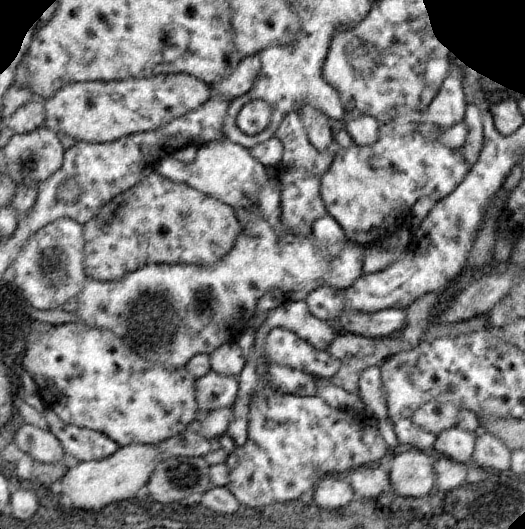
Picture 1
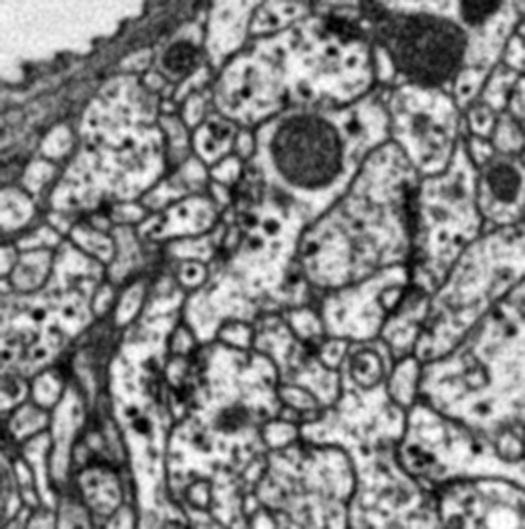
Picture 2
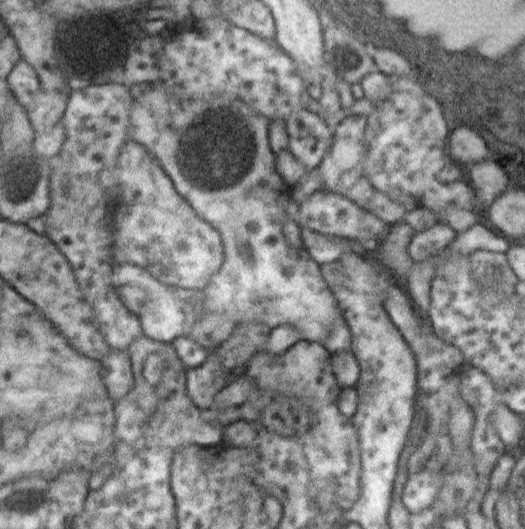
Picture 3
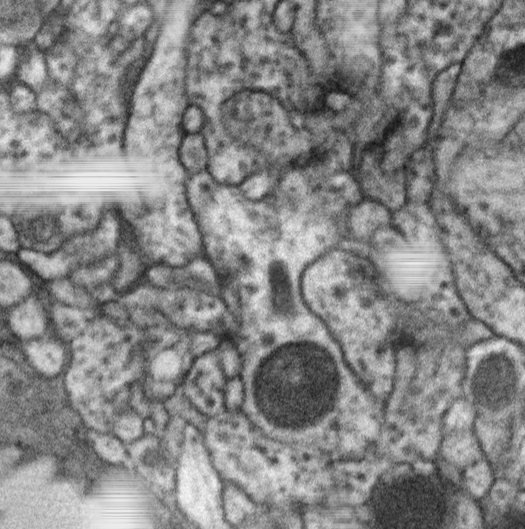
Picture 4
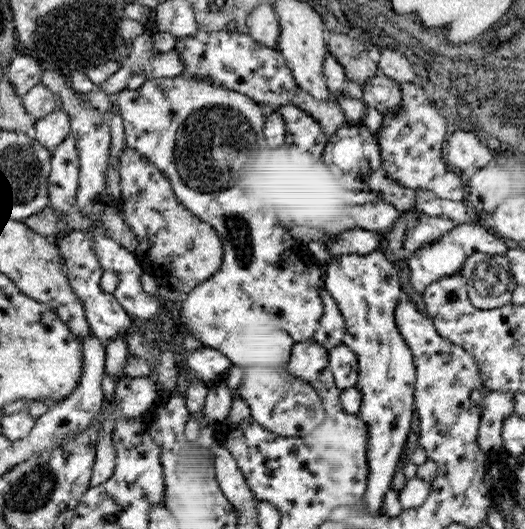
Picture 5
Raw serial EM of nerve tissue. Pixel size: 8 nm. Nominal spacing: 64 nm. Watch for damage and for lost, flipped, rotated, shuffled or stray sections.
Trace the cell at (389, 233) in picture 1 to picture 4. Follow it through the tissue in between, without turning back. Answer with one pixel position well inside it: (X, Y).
(245, 50)

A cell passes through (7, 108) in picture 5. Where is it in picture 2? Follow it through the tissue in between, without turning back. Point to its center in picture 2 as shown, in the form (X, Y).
(507, 140)

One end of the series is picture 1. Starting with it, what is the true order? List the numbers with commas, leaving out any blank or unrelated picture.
1, 2, 3, 4, 5

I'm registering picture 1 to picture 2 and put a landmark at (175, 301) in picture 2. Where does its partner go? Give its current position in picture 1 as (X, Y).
(351, 294)

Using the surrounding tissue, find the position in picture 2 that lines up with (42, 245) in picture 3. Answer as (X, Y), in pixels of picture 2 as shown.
(482, 245)

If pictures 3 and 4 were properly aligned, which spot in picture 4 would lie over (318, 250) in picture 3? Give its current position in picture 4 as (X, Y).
(206, 272)

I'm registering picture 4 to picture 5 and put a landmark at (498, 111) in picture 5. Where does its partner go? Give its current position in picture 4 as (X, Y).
(11, 389)

